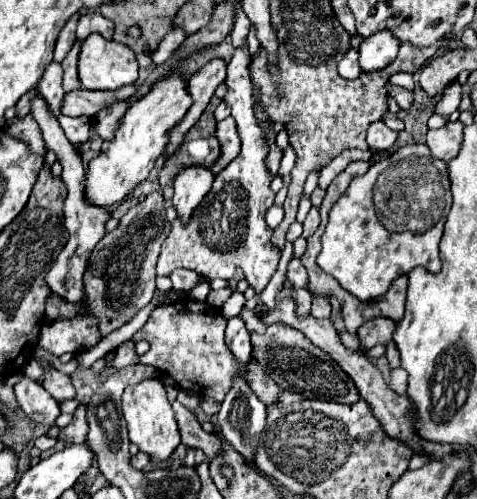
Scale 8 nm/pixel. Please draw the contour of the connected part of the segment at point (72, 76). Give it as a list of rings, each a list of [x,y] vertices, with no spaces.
[[[80,42],[74,44],[74,48],[68,52],[68,56],[62,62],[62,68],[64,68],[64,90],[82,88],[82,84],[78,80],[78,54],[80,54]]]

